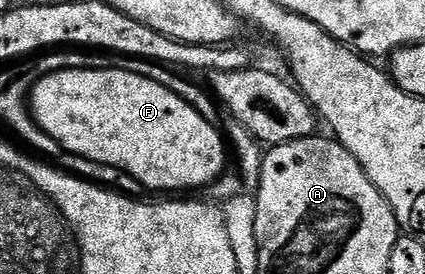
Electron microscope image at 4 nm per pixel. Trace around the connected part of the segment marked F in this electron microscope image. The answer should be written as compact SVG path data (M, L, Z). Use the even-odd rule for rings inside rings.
M65 68L63 70L53 70L45 73L45 78L37 77L30 87L32 93L32 106L30 105L30 113L33 122L39 126L42 132L46 132L56 141L61 151L66 154L73 154L79 158L85 158L91 162L98 164L106 164L110 168L118 168L122 172L126 172L134 180L138 180L144 185L145 191L152 190L196 190L207 188L225 173L224 154L226 158L226 143L224 135L217 130L214 124L210 124L184 99L183 93L171 90L168 86L163 86L160 82L155 82L152 78L147 78L144 74L135 74L132 70L72 70L73 68Z

